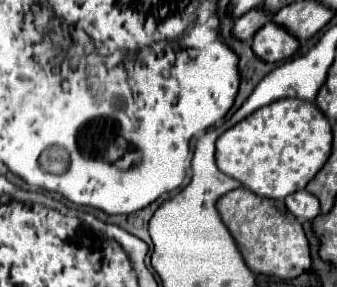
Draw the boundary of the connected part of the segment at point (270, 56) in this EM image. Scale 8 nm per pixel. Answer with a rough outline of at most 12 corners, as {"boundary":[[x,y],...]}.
{"boundary":[[270,22],[252,40],[266,62],[290,58],[300,48],[284,26]]}

